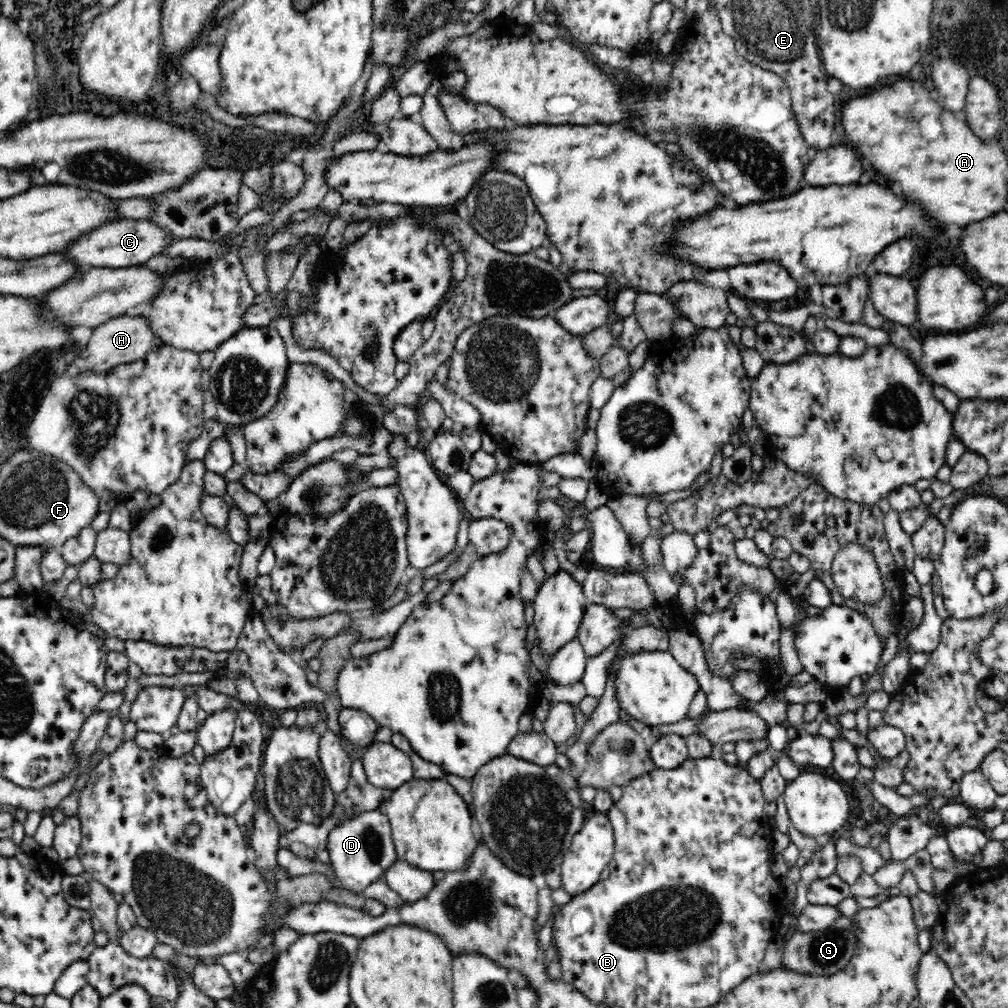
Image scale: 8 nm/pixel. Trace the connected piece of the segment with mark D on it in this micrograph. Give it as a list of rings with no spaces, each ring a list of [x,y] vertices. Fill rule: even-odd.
[[[377,809],[358,814],[358,818],[346,820],[334,828],[328,836],[326,848],[339,887],[352,894],[359,894],[368,888],[397,861],[389,820]]]

